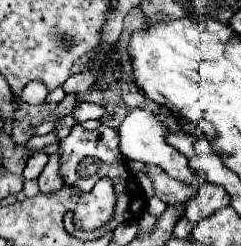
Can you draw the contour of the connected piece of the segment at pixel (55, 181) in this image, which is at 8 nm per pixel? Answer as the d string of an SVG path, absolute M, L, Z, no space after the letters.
M55 151L53 155L49 155L49 163L39 175L39 191L41 193L57 191L57 187L61 185L63 185L63 177L59 173L59 151Z

